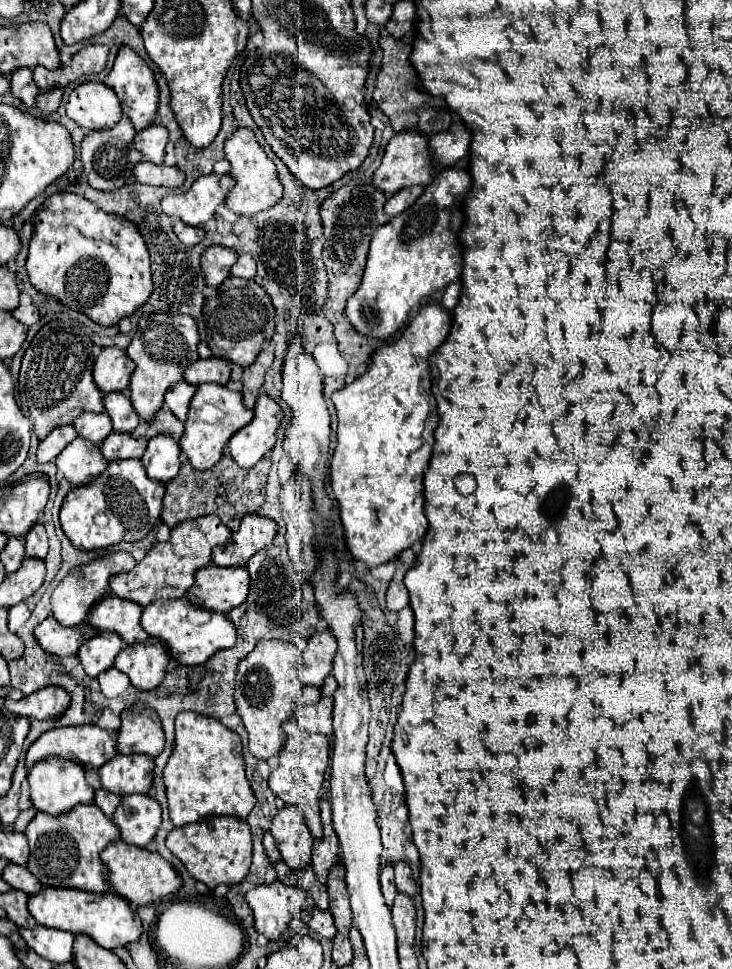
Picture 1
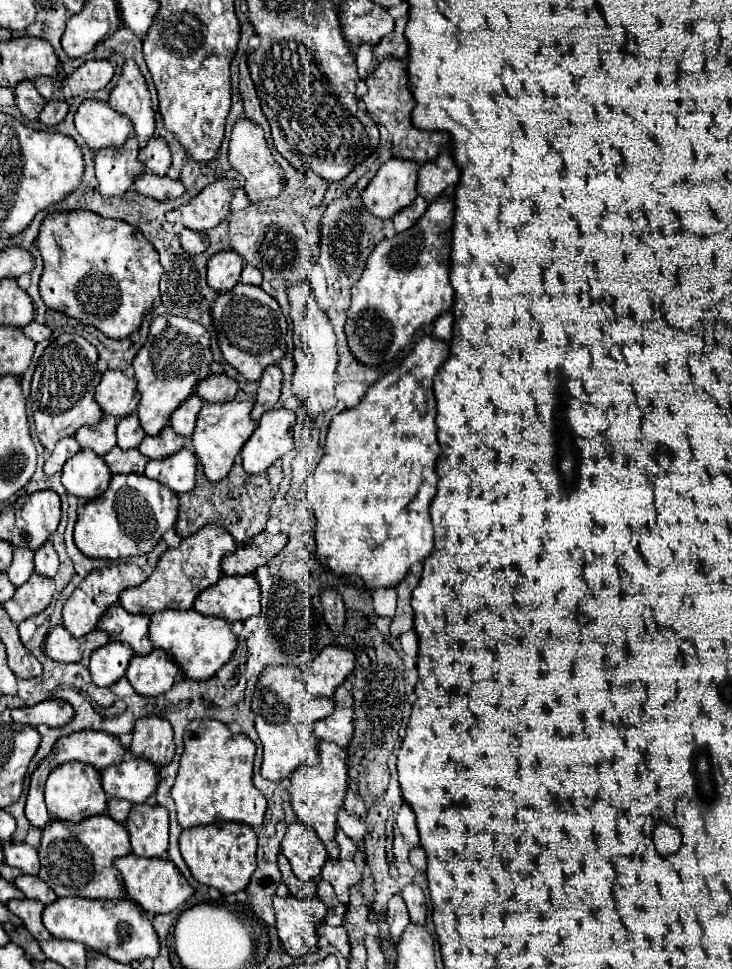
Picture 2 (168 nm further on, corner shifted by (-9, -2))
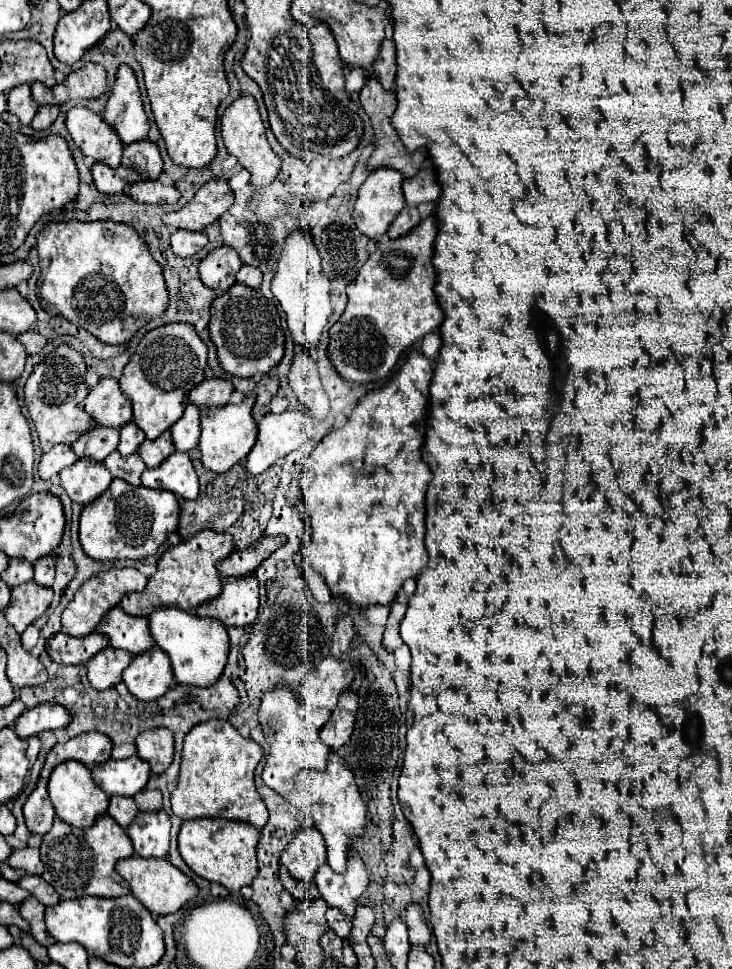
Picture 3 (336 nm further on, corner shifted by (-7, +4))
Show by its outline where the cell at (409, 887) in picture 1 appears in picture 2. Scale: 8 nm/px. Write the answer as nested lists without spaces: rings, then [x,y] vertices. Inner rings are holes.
[[[407,884],[401,892],[405,904],[407,904],[407,910],[409,910],[409,916],[411,916],[411,922],[415,924],[423,924],[425,926],[425,916],[427,916],[427,904],[425,904],[425,896],[421,892],[421,888],[417,884]]]

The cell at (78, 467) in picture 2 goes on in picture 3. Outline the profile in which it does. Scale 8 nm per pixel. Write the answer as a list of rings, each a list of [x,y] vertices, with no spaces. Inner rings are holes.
[[[79,458],[73,466],[61,470],[59,478],[67,496],[83,506],[97,500],[113,480],[101,462],[93,462],[91,458]]]

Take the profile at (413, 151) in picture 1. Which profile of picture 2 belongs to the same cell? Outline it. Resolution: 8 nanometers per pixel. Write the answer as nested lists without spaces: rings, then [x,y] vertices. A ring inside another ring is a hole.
[[[387,160],[363,192],[363,204],[379,218],[391,218],[417,198],[419,164]]]

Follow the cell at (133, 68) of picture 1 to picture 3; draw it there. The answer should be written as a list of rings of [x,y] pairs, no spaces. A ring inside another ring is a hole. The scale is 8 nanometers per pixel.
[[[119,66],[115,86],[107,100],[103,120],[117,132],[127,146],[147,138],[149,122],[143,110],[137,78],[129,66]]]

